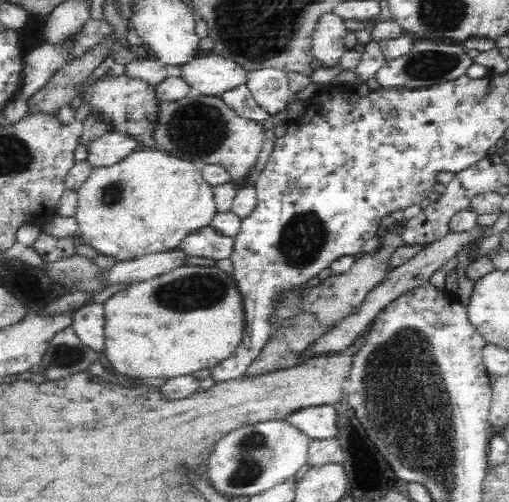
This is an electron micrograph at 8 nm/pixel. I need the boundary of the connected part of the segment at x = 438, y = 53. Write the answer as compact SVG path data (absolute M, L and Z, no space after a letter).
M417 39L409 55L403 55L399 59L393 59L385 63L379 73L375 75L377 83L383 89L431 89L445 81L457 81L463 75L469 73L469 69L475 65L475 59L467 55L463 45L445 45L445 43L431 43Z

